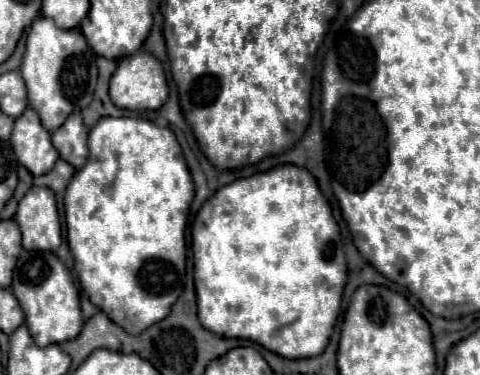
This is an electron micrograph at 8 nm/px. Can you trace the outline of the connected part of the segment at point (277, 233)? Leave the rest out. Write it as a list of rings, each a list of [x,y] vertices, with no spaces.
[[[279,165],[267,173],[257,173],[247,179],[237,179],[225,187],[221,187],[211,199],[207,199],[197,213],[193,227],[191,227],[191,249],[193,249],[193,263],[195,263],[195,291],[197,291],[197,305],[199,305],[199,321],[205,329],[213,331],[219,337],[239,337],[239,339],[251,339],[265,349],[287,357],[287,359],[303,359],[303,357],[317,357],[325,351],[329,337],[333,333],[339,309],[341,309],[341,295],[347,281],[347,265],[345,265],[345,253],[343,243],[339,235],[339,227],[331,215],[331,207],[323,193],[319,191],[319,185],[315,177],[297,165]]]

